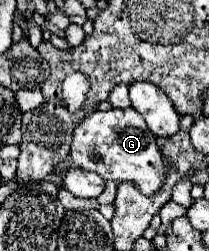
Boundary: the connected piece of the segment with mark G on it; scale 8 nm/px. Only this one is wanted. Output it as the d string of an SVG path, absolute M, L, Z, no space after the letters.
M111 109L93 111L87 115L73 133L71 159L75 167L99 173L105 181L133 181L143 193L155 193L163 181L167 167L161 159L161 151L155 143L155 135L147 129L147 123L135 109Z

